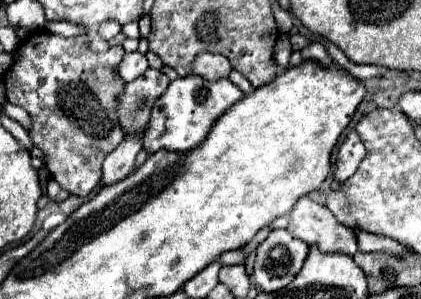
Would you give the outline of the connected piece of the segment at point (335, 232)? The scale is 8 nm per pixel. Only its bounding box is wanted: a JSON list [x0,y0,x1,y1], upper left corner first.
[288,197,358,255]

